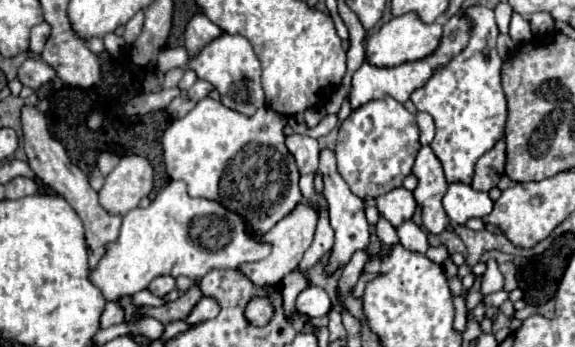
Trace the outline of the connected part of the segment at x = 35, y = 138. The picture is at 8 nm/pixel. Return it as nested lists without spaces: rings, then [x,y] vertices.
[[[22,106],[20,112],[20,122],[22,122],[22,130],[24,130],[24,152],[28,156],[28,164],[34,170],[34,174],[48,186],[52,188],[56,194],[60,194],[80,216],[84,228],[86,228],[86,244],[88,244],[88,258],[90,258],[90,268],[96,268],[96,264],[100,262],[100,256],[104,256],[106,246],[116,242],[116,236],[120,234],[120,224],[122,224],[122,216],[120,214],[110,214],[108,210],[104,210],[98,202],[98,194],[90,188],[88,178],[84,174],[84,170],[80,170],[76,164],[70,162],[64,146],[50,136],[48,132],[48,118],[44,112],[40,112],[36,106]]]

